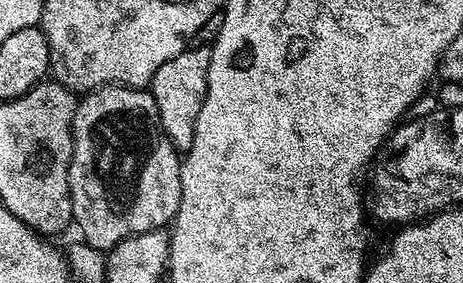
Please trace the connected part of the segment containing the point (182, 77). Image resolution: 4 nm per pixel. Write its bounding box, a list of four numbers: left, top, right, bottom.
[149,44,211,151]

